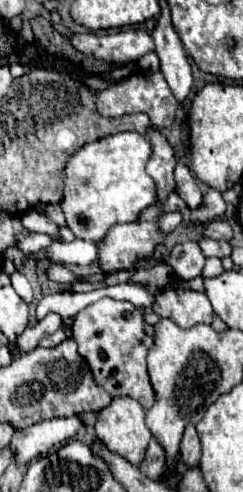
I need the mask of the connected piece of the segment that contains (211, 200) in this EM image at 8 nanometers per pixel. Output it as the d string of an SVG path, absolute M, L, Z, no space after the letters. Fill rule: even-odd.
M208 188L208 194L204 196L204 202L200 204L200 208L196 208L192 214L192 222L194 224L204 224L208 220L214 220L218 216L222 216L226 212L226 202L222 198L222 192L216 188Z

